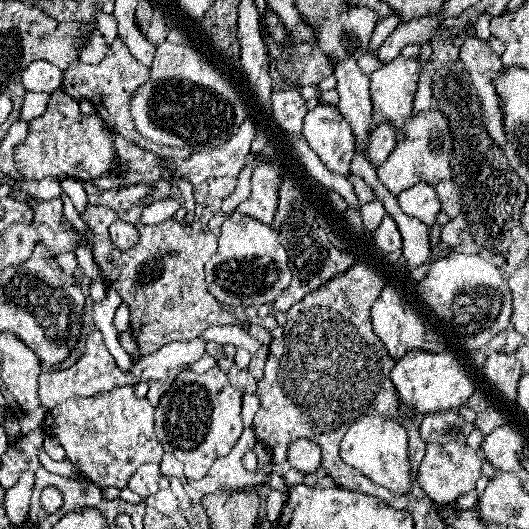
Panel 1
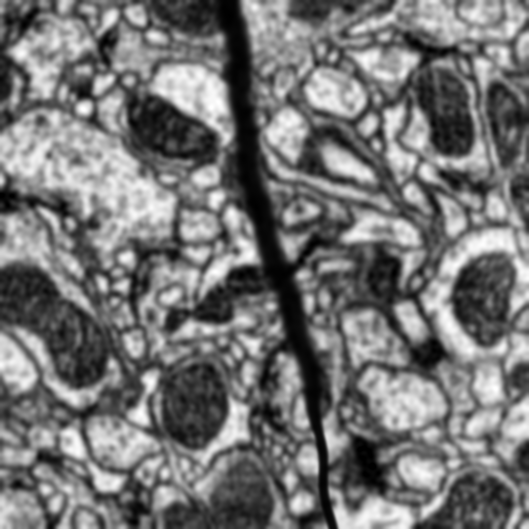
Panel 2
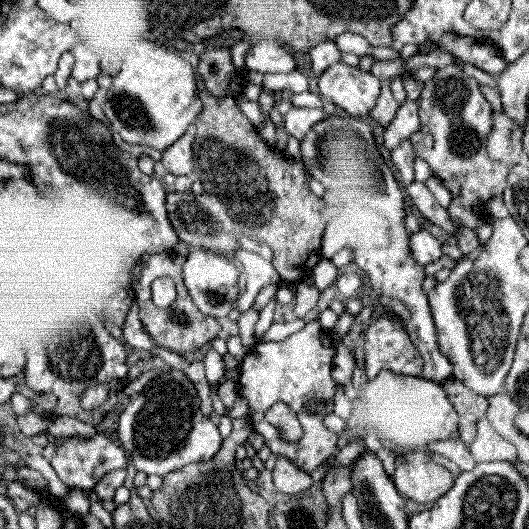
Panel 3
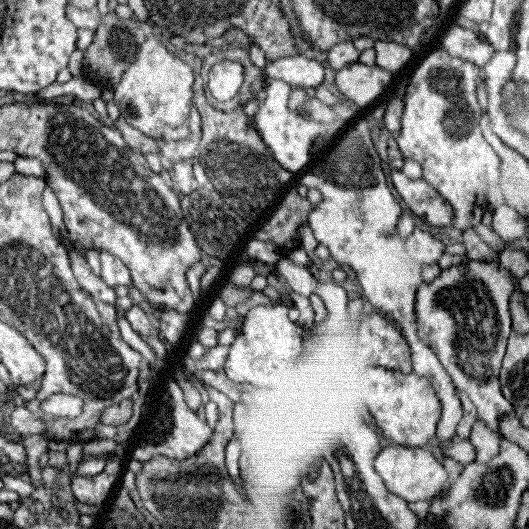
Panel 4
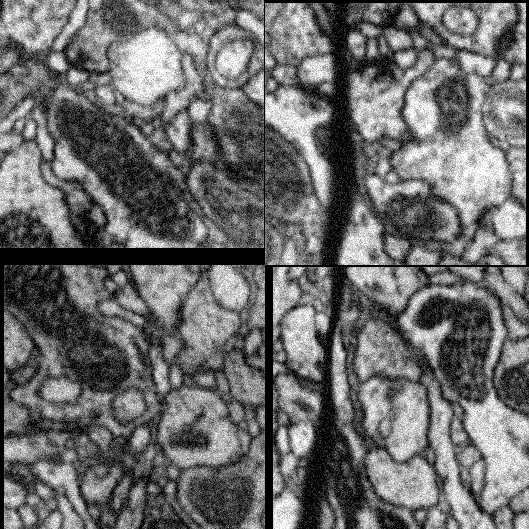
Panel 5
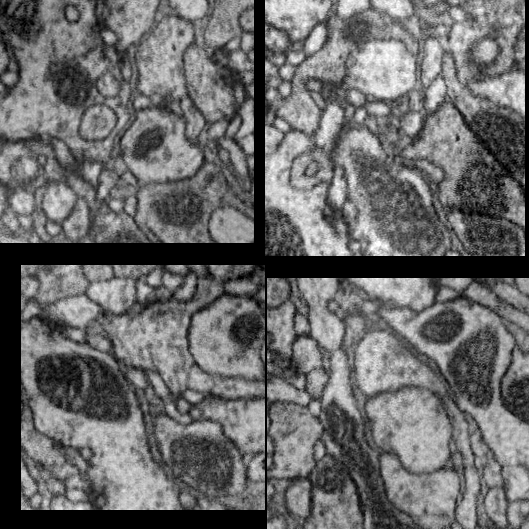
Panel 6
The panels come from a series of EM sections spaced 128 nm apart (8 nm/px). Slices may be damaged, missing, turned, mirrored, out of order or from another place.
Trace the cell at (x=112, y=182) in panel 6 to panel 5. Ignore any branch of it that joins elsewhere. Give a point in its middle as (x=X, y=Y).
(x=128, y=522)

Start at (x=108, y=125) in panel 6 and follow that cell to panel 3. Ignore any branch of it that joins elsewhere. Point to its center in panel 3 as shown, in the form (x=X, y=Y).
(x=93, y=397)

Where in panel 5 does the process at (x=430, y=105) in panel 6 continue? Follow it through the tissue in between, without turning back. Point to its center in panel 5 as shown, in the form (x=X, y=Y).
(x=198, y=111)

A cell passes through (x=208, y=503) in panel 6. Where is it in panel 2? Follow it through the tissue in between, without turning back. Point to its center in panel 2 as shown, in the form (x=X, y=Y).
(x=372, y=228)

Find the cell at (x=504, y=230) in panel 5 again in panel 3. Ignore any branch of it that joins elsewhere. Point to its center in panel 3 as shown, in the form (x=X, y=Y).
(x=477, y=314)

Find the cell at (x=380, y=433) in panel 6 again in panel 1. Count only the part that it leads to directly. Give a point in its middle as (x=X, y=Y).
(x=433, y=383)

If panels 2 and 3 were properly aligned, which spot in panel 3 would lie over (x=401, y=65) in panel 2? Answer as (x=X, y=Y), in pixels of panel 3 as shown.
(x=412, y=72)

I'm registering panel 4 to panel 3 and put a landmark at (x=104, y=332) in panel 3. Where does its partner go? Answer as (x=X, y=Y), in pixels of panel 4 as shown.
(x=127, y=348)

